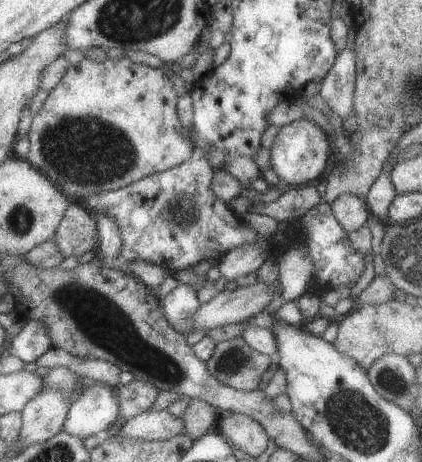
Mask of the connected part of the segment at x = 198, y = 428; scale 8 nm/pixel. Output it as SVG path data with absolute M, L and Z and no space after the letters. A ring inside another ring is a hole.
M187 399L186 403L186 410L180 420L184 426L184 435L195 441L198 437L212 431L219 414L213 406L198 399Z

